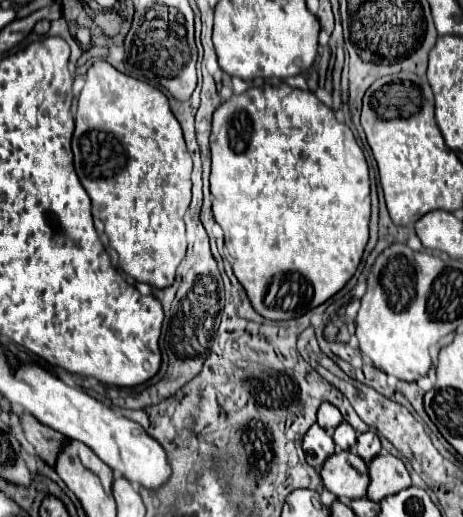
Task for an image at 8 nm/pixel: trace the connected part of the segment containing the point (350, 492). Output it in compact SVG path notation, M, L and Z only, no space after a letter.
M335 452L321 468L325 488L339 500L365 498L369 488L369 468L353 452Z

